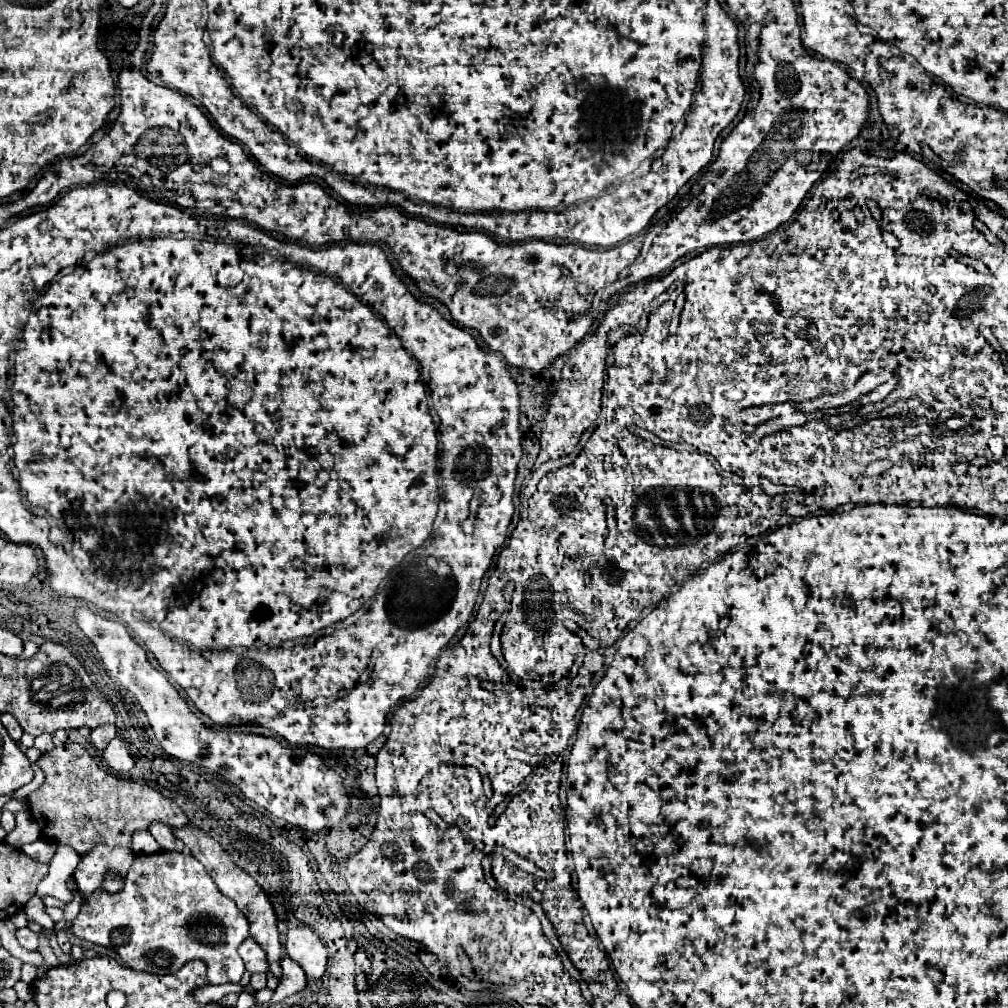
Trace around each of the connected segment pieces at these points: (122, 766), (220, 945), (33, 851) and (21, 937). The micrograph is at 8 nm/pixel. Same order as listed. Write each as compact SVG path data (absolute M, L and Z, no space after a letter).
M113 738L109 742L109 746L103 750L103 758L115 772L129 772L135 764L133 756L127 752L127 748L119 738Z
M163 850L149 856L137 856L133 866L129 868L123 890L115 894L97 890L97 894L91 894L89 902L81 906L81 912L69 926L77 938L115 950L121 960L133 970L173 974L185 962L199 958L207 962L207 978L211 984L237 984L241 980L241 974L245 972L237 948L249 936L249 920L233 900L219 892L205 866L201 866L201 862L193 856L185 856L181 852Z
M39 838L39 840L37 840L37 842L33 842L33 844L25 844L21 850L23 850L29 858L33 858L33 860L37 860L37 862L45 862L45 864L47 864L47 862L53 858L55 848L57 848L57 844L55 844L55 842Z
M19 928L17 930L17 940L23 948L27 950L37 950L37 934L31 932L29 928Z

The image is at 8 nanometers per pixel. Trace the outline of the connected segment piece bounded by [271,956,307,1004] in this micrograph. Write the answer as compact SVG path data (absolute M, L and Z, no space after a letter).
M283 956L281 958L281 968L283 968L283 974L281 974L281 982L271 998L271 1004L275 1002L283 1002L287 1000L289 996L301 992L305 986L307 986L307 980L305 980L305 972L301 970L301 966L297 962L293 962L289 956Z

